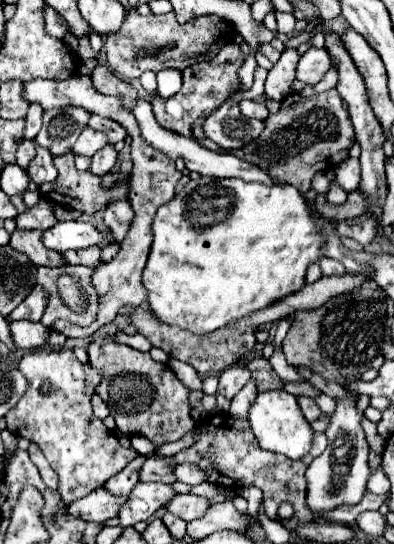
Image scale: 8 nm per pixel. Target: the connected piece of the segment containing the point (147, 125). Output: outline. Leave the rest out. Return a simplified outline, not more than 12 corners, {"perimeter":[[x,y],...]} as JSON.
{"perimeter":[[137,98],[141,136],[187,170],[213,178],[281,184],[265,170],[157,124],[151,104]]}

